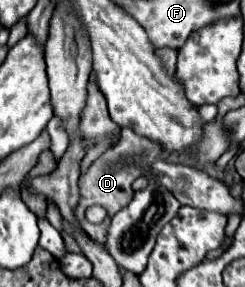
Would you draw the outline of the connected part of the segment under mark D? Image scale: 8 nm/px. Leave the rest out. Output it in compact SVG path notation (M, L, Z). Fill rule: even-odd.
M122 129L120 143L118 143L112 151L108 151L108 155L100 155L100 157L90 165L88 173L80 177L80 207L78 207L76 217L80 219L82 229L84 229L88 235L92 235L92 239L96 239L98 243L104 243L104 231L108 229L110 219L112 219L120 209L124 209L124 207L132 201L132 197L134 197L132 183L134 183L134 179L138 179L138 177L144 173L142 165L148 167L148 163L152 163L152 159L156 159L158 155L162 155L162 153L160 153L160 147L156 147L156 143L152 143L150 139L144 139L144 137L136 135L132 129ZM92 205L102 205L102 207L108 211L108 217L106 217L102 223L98 223L98 225L88 223L88 219L84 217L86 209L92 207Z

